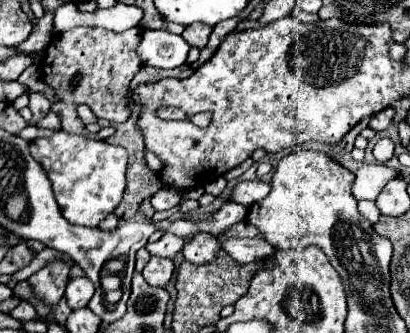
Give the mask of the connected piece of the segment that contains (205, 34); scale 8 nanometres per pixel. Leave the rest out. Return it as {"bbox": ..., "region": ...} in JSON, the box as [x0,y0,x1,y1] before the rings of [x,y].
{"bbox":[183,23,213,49],"region":[[[195,23],[195,25],[189,25],[185,27],[183,31],[183,39],[191,45],[191,47],[197,47],[197,49],[203,49],[209,41],[209,33],[213,31],[213,27],[209,25],[203,25],[203,23]]]}

